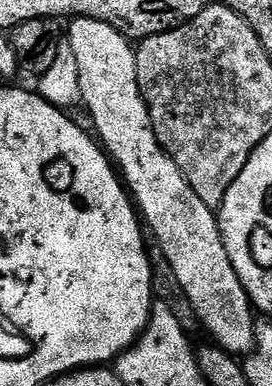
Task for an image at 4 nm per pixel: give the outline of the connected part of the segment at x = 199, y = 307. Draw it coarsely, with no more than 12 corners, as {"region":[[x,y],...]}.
{"region":[[75,18],[81,105],[201,329],[253,354],[215,211],[156,140],[131,39]]}

